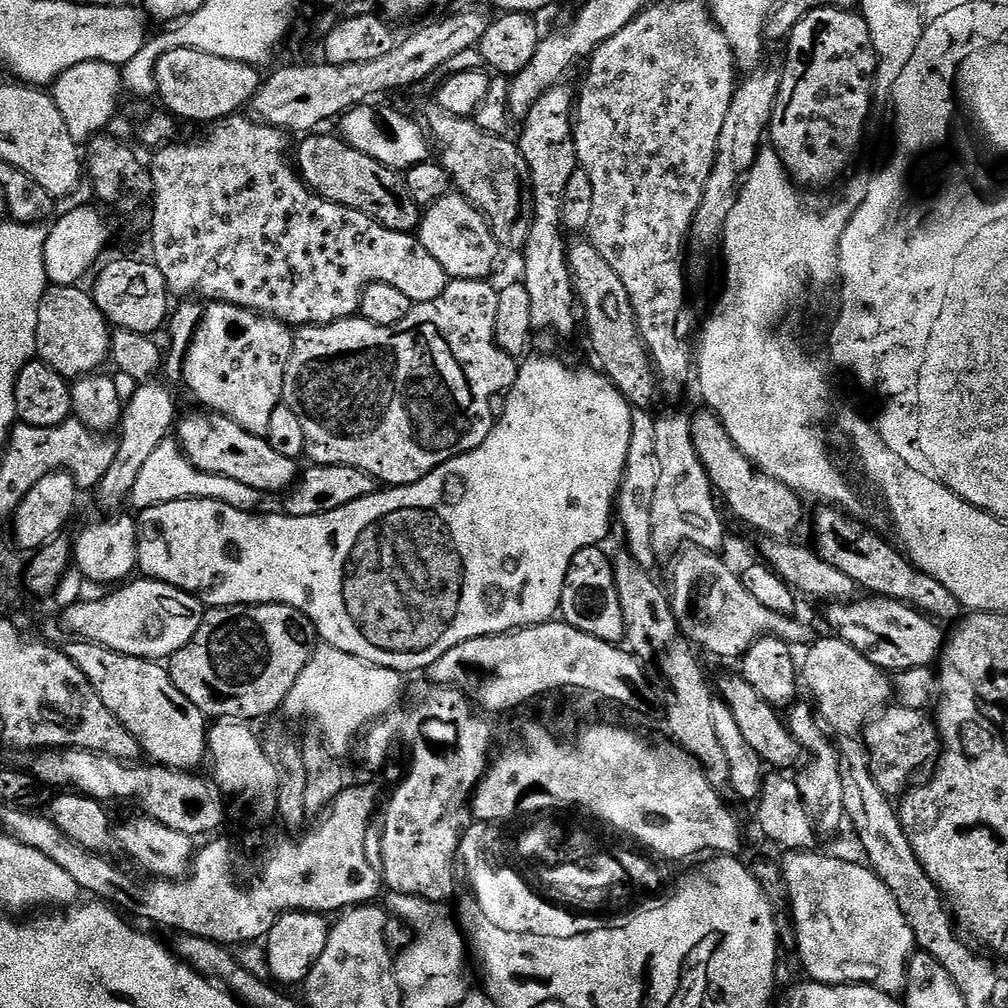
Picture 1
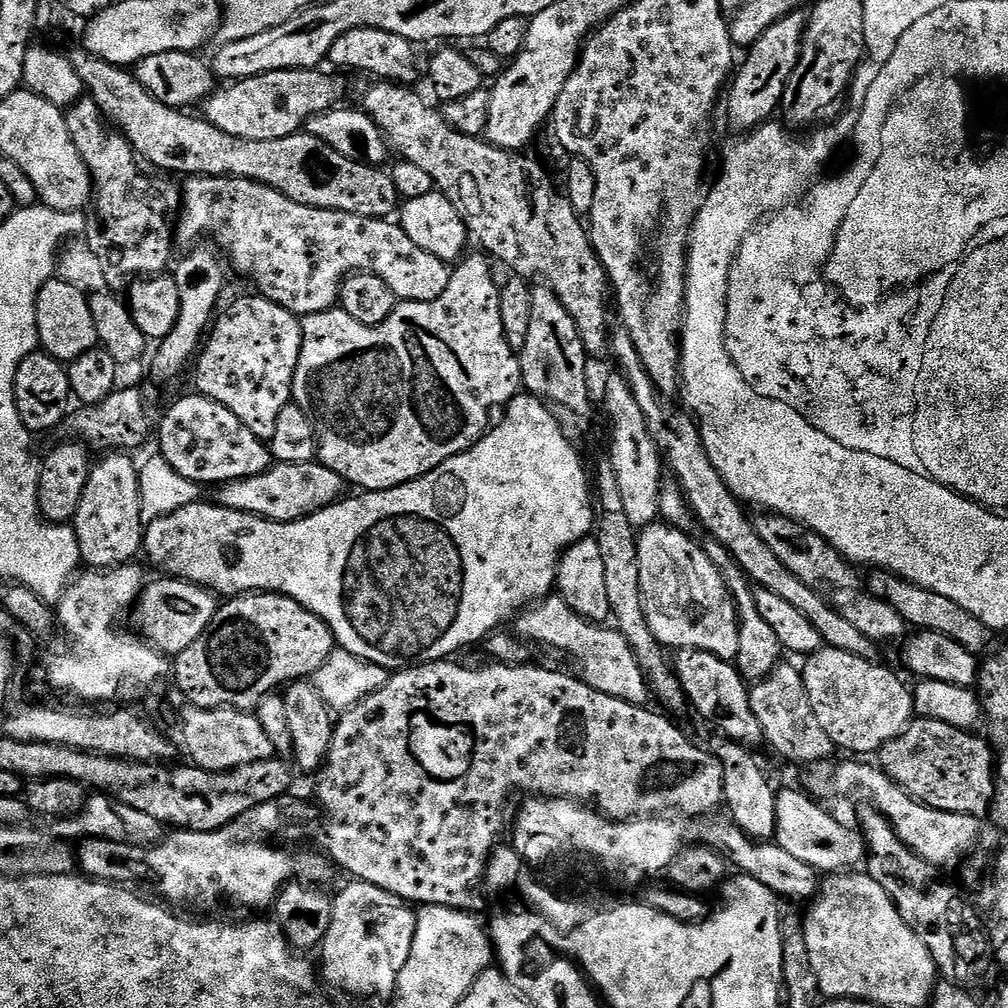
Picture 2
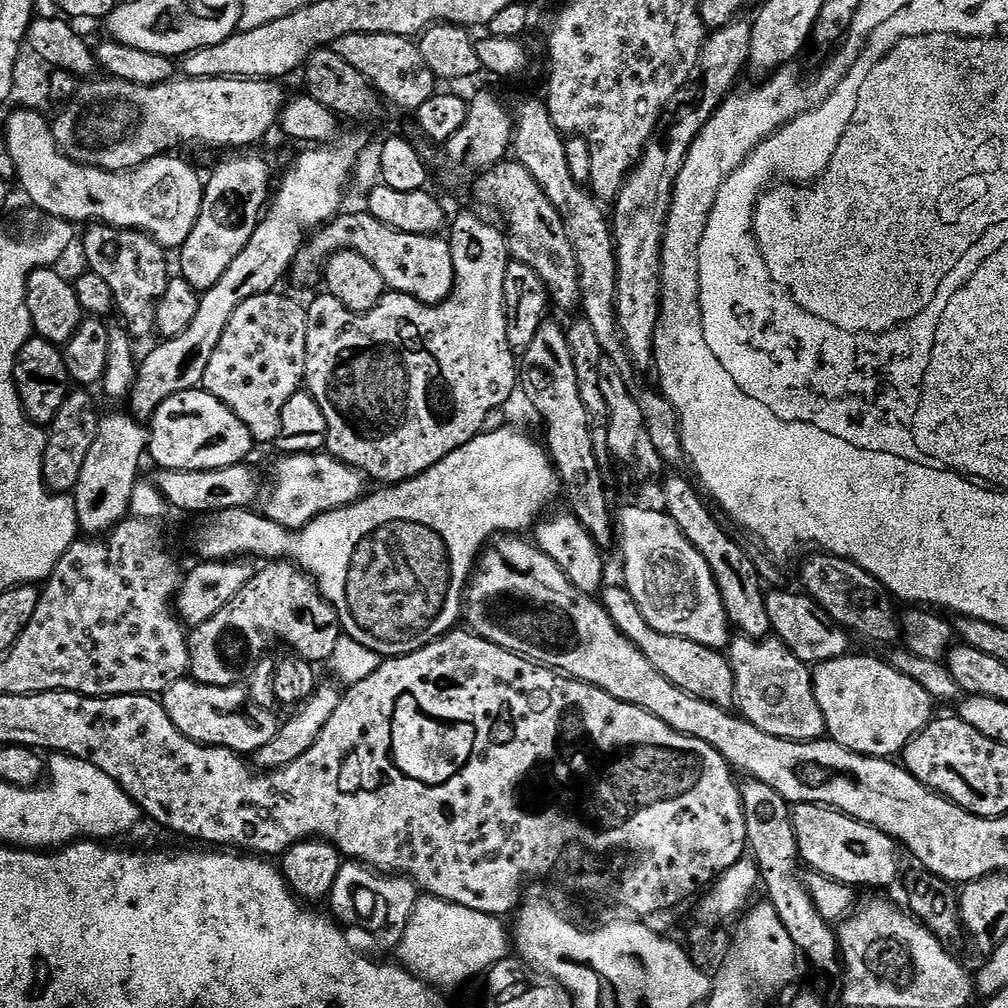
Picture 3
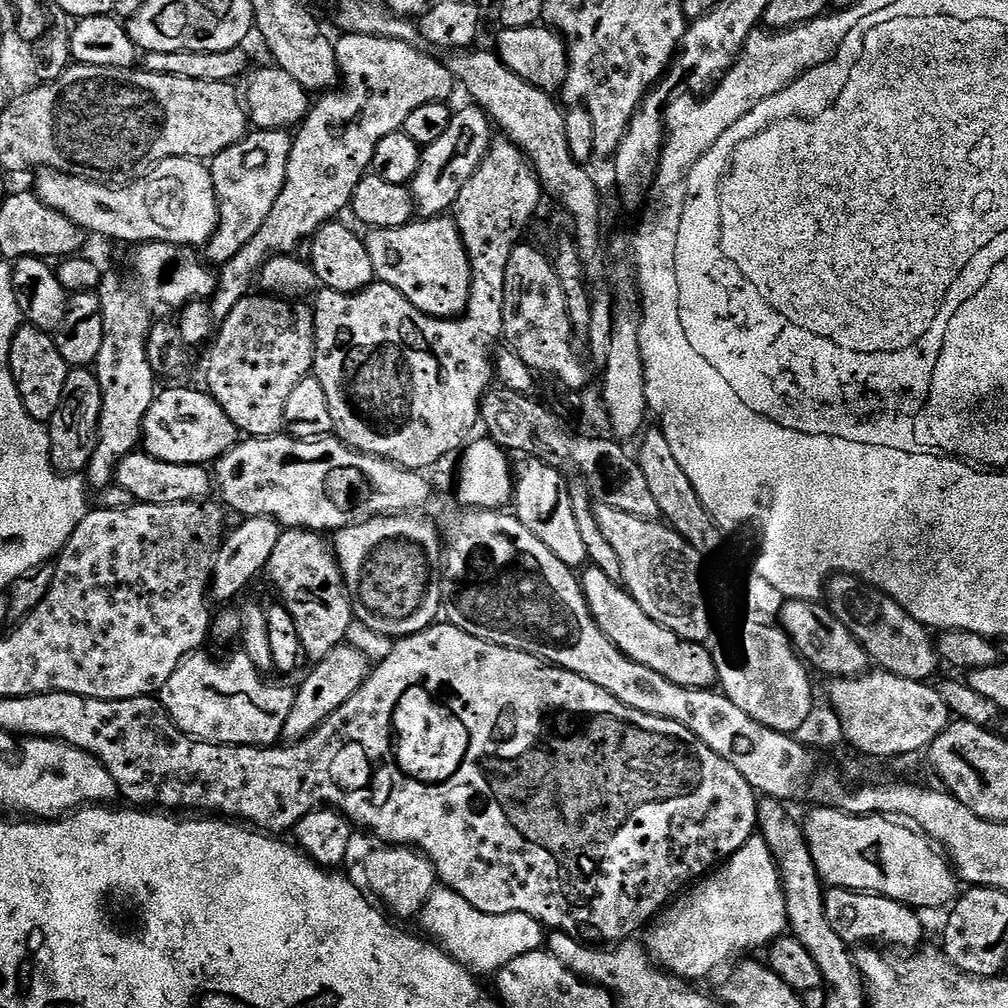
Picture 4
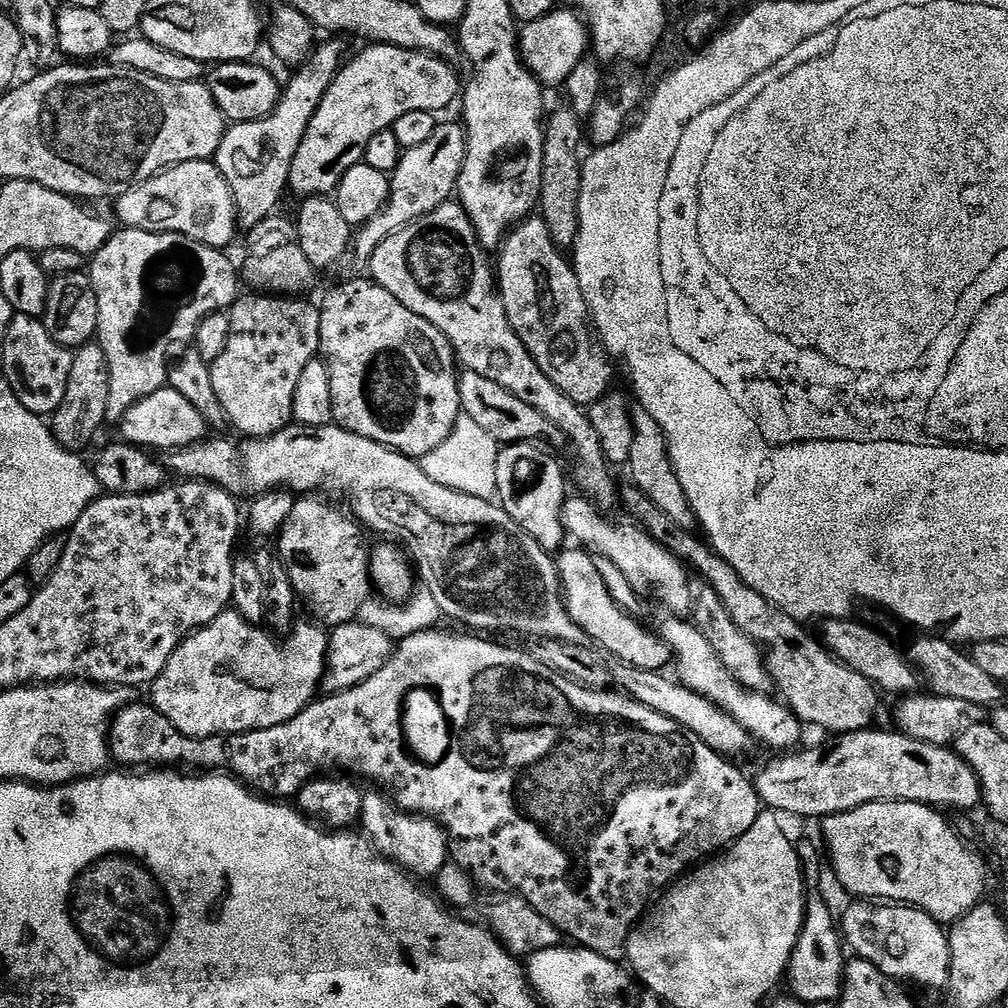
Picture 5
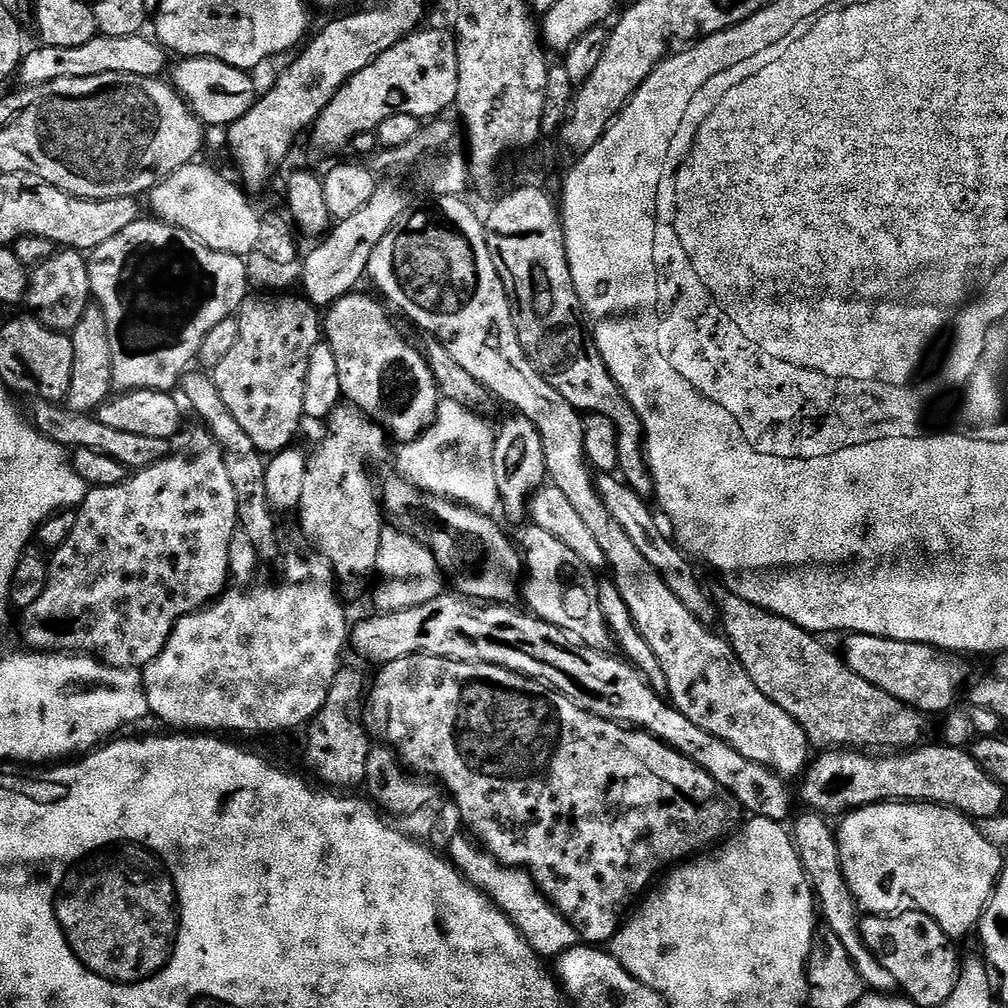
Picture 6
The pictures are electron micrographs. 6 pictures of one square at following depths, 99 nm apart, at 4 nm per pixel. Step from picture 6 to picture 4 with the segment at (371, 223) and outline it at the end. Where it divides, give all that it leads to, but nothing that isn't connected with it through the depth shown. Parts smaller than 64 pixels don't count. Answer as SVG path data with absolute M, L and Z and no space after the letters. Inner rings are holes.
M457 111L446 129L446 134L438 138L434 147L423 149L420 168L410 183L412 198L421 217L435 218L447 213L455 205L462 186L466 186L466 182L476 173L477 166L484 161L484 155L488 153L489 117L479 111L471 111Z

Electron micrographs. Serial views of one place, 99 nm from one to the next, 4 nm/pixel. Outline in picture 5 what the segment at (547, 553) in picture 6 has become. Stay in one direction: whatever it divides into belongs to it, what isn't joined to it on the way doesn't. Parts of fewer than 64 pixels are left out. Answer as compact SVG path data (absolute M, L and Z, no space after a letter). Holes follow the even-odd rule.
M580 546L570 548L559 553L556 568L560 571L560 591L564 594L566 610L572 621L583 628L585 637L601 644L610 655L617 656L619 663L629 664L631 668L660 672L667 664L669 667L671 650L655 631L647 632L635 615L623 612L618 602L610 598L610 590L606 590L606 582L602 582L602 574L598 574L593 553Z

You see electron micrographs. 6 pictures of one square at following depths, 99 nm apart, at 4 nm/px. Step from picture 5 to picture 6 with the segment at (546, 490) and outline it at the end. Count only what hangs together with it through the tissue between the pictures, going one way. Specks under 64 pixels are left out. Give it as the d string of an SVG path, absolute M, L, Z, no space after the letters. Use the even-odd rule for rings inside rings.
M519 414L512 417L495 433L492 442L492 478L498 486L498 494L505 512L512 520L525 519L529 499L537 488L543 488L548 471L544 461L542 438L530 418Z

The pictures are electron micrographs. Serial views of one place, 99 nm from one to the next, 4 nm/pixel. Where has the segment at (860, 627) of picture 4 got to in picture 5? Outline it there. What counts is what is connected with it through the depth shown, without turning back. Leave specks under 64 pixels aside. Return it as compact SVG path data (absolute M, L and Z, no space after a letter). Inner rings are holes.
M920 634L917 637L910 648L907 648L906 655L912 666L918 669L919 675L926 678L926 684L932 687L928 687L931 695L954 698L987 710L1003 701L1000 699L1006 692L1005 685L1001 684L999 680L990 678L990 674L983 672L982 666L978 666L972 660L971 655L964 653L963 656L960 653L963 651L951 640L946 640L939 634Z

